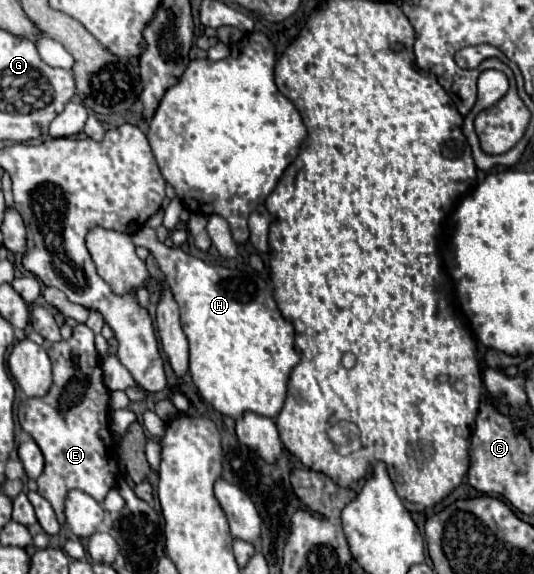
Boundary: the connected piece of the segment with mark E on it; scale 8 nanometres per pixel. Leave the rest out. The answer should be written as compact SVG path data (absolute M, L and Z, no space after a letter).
M77 324L73 328L73 334L69 340L59 340L55 344L45 342L43 348L53 364L53 386L43 398L27 398L19 404L17 416L21 422L21 428L31 434L31 438L37 442L45 456L45 470L37 478L39 494L51 502L51 506L57 512L59 524L65 524L63 514L63 500L69 490L77 488L93 496L97 502L103 502L107 492L115 486L117 474L119 474L119 462L113 456L113 436L109 432L109 410L111 410L111 392L107 390L103 382L103 370L99 362L99 352L95 348L93 332L85 324Z

